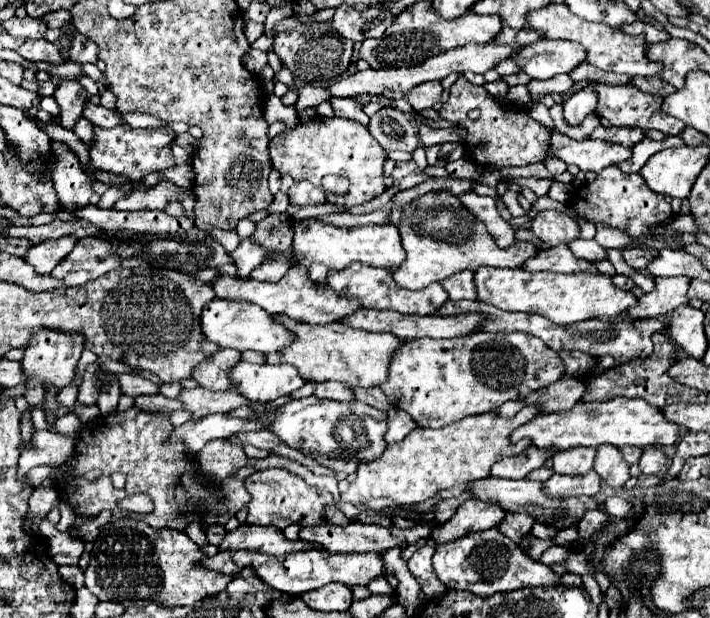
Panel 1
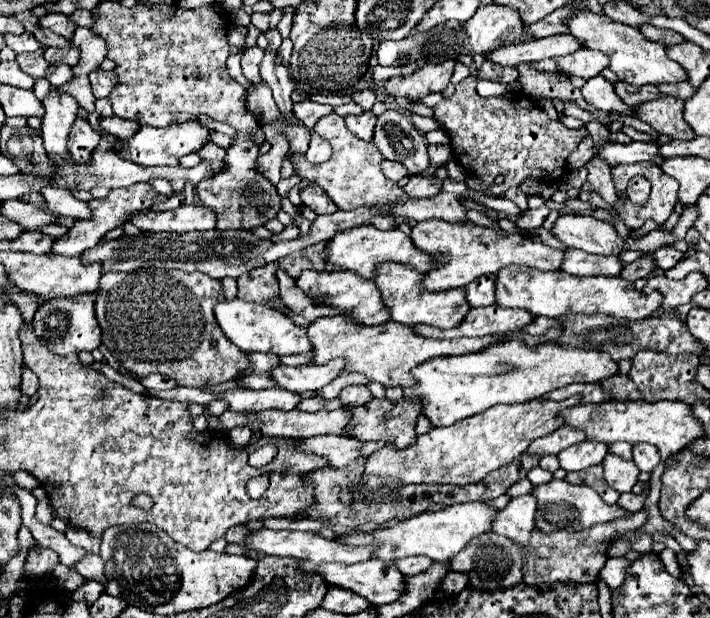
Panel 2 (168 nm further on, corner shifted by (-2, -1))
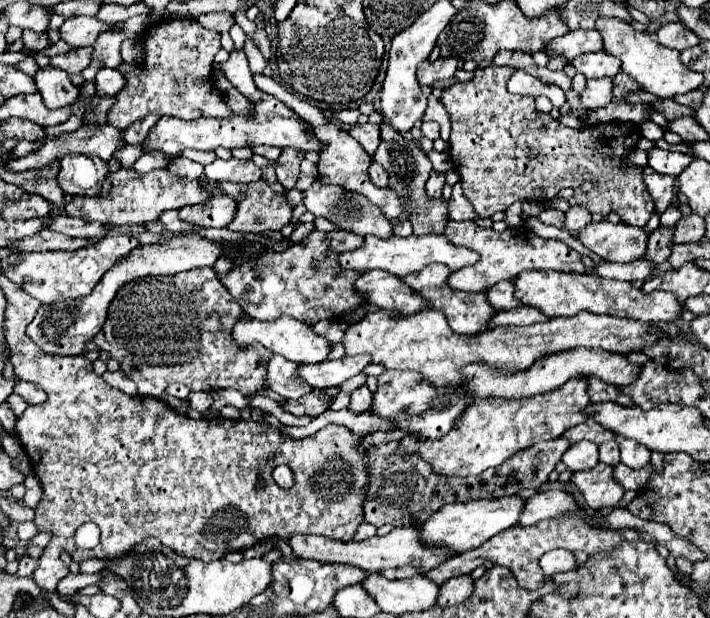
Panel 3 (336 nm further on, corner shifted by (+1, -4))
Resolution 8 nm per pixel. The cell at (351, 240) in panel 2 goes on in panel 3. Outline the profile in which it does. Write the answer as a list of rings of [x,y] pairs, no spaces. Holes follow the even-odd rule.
[[[392,235],[390,239],[376,239],[376,237],[366,237],[366,245],[356,249],[356,251],[346,251],[344,255],[340,255],[340,265],[344,269],[354,269],[354,271],[370,271],[370,269],[382,269],[382,271],[390,271],[398,277],[410,275],[414,271],[424,269],[430,263],[444,263],[448,265],[452,271],[468,267],[472,263],[476,263],[480,259],[480,255],[476,251],[452,245],[444,235],[426,235],[426,237],[398,237]]]

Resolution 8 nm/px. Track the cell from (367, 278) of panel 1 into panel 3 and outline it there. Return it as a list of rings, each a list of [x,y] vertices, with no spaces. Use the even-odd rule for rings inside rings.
[[[432,263],[428,267],[424,267],[422,271],[416,271],[412,275],[406,275],[404,281],[416,289],[420,295],[424,295],[430,301],[432,309],[440,309],[446,313],[448,325],[452,327],[452,331],[456,333],[480,333],[488,321],[496,315],[496,309],[490,305],[486,293],[466,293],[466,291],[452,291],[448,287],[448,277],[452,275],[452,271],[446,265],[440,263]]]

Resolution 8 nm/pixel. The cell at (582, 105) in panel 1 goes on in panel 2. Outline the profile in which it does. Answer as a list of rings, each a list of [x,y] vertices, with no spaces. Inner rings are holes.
[[[595,76],[591,80],[587,80],[587,84],[581,88],[583,100],[591,106],[595,106],[597,110],[603,112],[623,112],[623,114],[631,114],[631,108],[627,108],[617,96],[615,90],[611,88],[611,82],[607,82],[603,76]]]

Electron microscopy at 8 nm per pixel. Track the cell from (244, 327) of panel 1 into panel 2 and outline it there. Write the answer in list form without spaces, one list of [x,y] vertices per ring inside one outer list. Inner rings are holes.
[[[233,298],[217,302],[215,318],[223,334],[243,352],[265,352],[265,354],[271,352],[283,356],[283,354],[301,354],[311,350],[311,340],[307,338],[307,332],[303,332],[301,326],[295,326],[287,316],[283,316],[275,308]]]

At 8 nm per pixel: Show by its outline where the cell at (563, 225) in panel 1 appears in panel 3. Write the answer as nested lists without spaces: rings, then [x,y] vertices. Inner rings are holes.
[[[600,221],[582,229],[580,241],[604,261],[630,263],[644,257],[648,233],[642,227]]]

